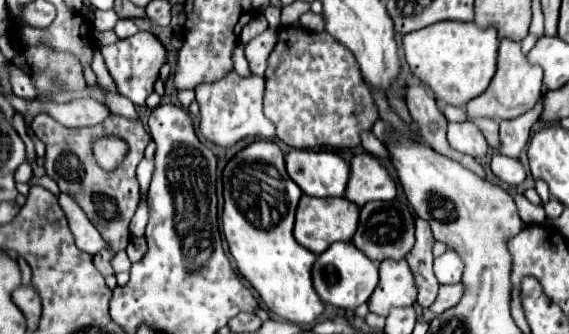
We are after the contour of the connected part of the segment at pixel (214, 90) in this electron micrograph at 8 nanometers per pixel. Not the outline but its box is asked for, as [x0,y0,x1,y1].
[196,71,276,147]

